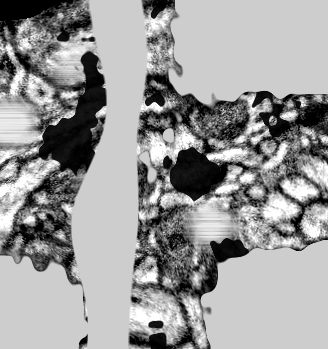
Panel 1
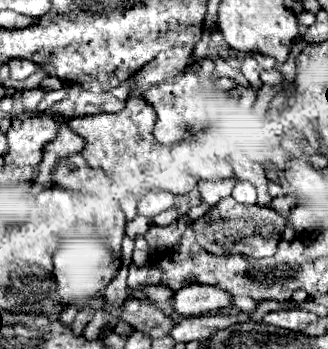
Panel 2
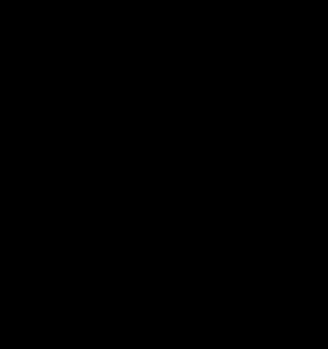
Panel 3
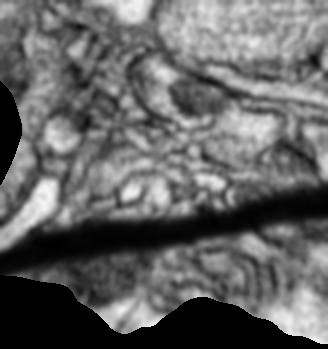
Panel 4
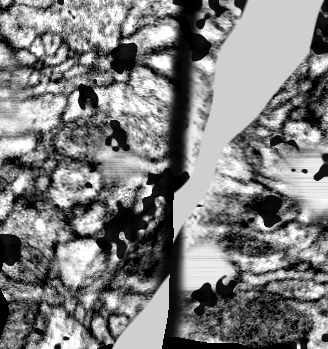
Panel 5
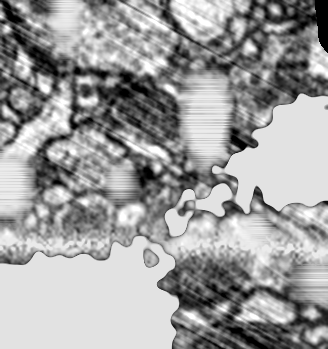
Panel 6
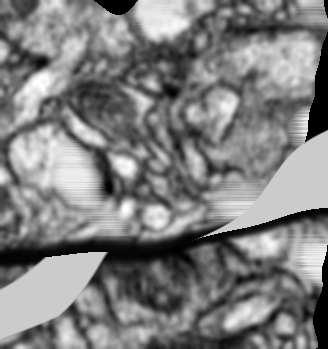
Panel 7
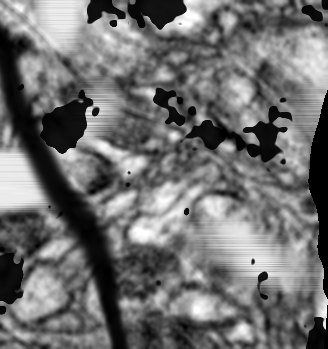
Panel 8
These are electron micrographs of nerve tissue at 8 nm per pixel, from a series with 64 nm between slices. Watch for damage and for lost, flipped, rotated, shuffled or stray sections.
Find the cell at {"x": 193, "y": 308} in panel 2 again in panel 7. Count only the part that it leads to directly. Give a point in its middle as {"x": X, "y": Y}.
{"x": 256, "y": 311}

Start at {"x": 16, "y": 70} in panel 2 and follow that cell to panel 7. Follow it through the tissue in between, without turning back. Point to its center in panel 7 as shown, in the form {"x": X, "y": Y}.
{"x": 3, "y": 50}

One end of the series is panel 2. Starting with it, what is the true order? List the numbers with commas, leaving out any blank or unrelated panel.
2, 5, 4, 1, 6, 8, 7

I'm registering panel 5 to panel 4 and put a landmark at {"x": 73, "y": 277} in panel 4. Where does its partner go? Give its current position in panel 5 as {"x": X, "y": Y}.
{"x": 255, "y": 323}

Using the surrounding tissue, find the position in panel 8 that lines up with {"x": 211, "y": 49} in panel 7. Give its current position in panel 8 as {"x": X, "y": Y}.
{"x": 224, "y": 40}

